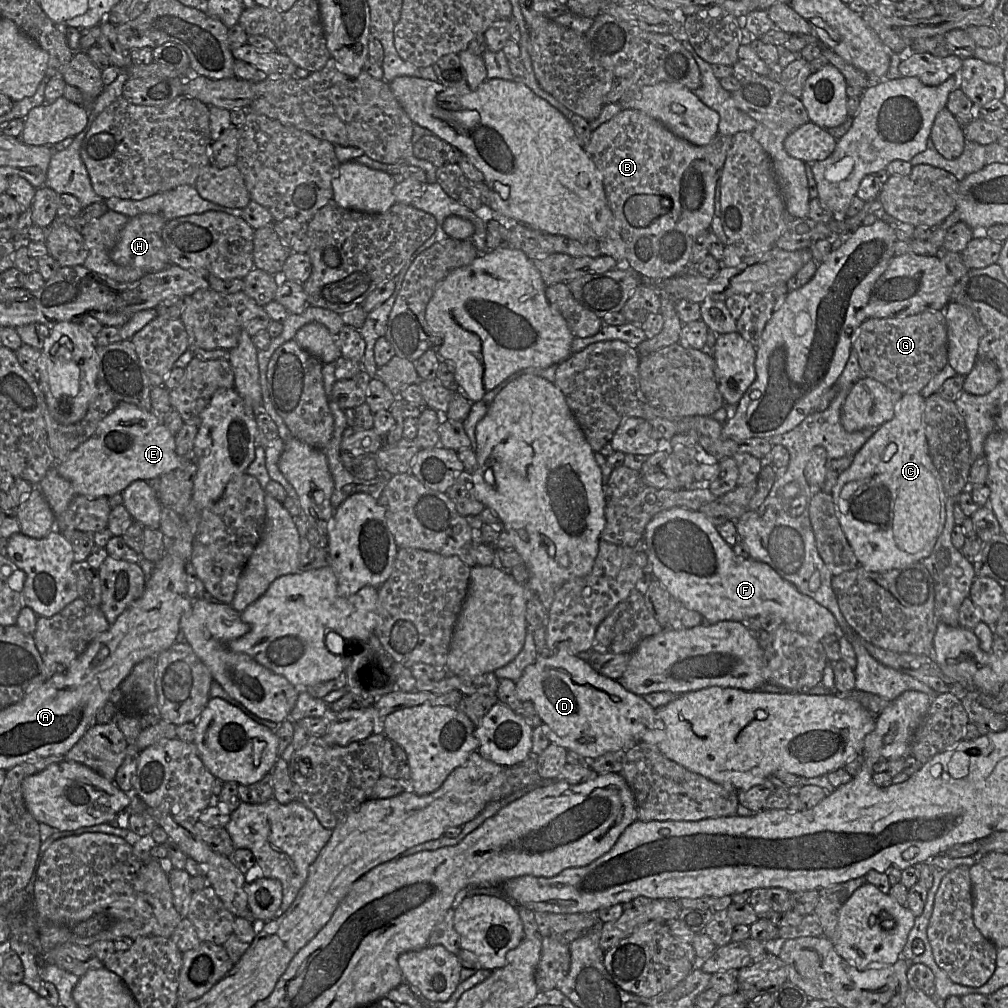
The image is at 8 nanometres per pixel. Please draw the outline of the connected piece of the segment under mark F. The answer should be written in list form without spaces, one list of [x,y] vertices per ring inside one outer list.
[[[673,507],[657,513],[647,524],[643,545],[648,557],[649,574],[658,580],[672,598],[688,609],[702,615],[705,622],[742,622],[760,615],[780,617],[791,630],[821,641],[824,637],[839,634],[839,625],[833,614],[812,598],[800,593],[790,582],[782,579],[769,565],[736,555],[720,536],[717,527],[699,510]]]

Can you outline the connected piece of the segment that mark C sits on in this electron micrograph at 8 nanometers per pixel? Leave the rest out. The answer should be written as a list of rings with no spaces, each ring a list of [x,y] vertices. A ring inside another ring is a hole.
[[[919,393],[902,394],[895,404],[893,418],[880,425],[853,455],[851,465],[839,475],[831,491],[835,514],[846,539],[859,566],[868,571],[884,572],[922,561],[932,553],[943,531],[948,496],[929,453],[923,419],[924,408],[925,398]],[[889,443],[894,443],[897,449],[888,461],[884,461],[882,454]]]

